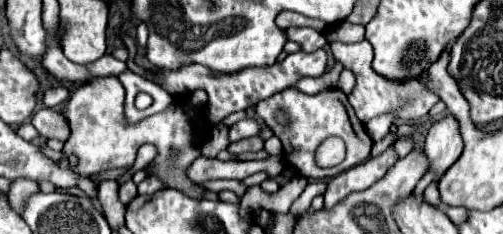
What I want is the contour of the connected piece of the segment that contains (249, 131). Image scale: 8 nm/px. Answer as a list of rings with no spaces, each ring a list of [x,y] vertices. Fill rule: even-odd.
[[[244,118],[230,128],[230,142],[250,138],[250,136],[258,136],[258,134],[260,134],[260,124],[252,118]]]

